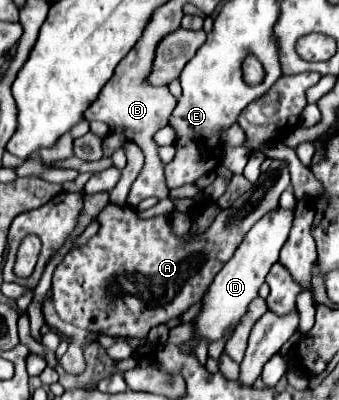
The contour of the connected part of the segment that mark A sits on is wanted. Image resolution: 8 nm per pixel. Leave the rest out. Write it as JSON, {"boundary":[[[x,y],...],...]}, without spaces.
{"boundary":[[[273,160],[269,170],[259,176],[259,180],[253,184],[249,192],[243,194],[243,198],[235,200],[227,210],[221,210],[217,218],[213,220],[213,226],[209,226],[203,234],[183,234],[177,236],[171,228],[169,216],[155,216],[149,220],[137,218],[137,210],[131,206],[115,206],[107,204],[97,216],[101,228],[99,232],[81,248],[75,248],[65,254],[65,258],[59,262],[59,266],[53,272],[53,290],[51,298],[43,304],[45,322],[53,326],[59,334],[71,338],[69,350],[61,356],[61,364],[67,372],[79,374],[85,368],[83,362],[83,346],[87,342],[95,342],[99,334],[105,336],[121,336],[121,338],[141,338],[145,340],[149,330],[165,324],[173,318],[179,318],[185,310],[189,310],[201,296],[205,294],[205,288],[213,282],[213,276],[225,266],[225,262],[233,256],[237,246],[243,242],[245,234],[253,228],[257,220],[261,220],[265,214],[279,208],[279,196],[285,188],[289,188],[289,170],[287,164],[281,160]]]}

